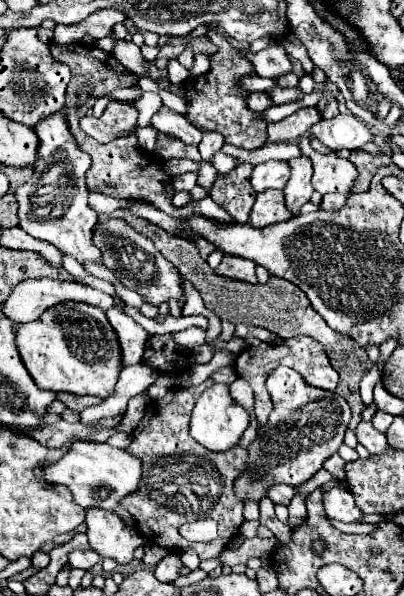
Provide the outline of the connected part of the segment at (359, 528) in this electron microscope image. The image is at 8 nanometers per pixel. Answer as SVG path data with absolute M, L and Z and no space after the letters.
M330 520L331 524L339 531L347 534L370 535L377 529L377 524L350 523L346 524L337 520Z

